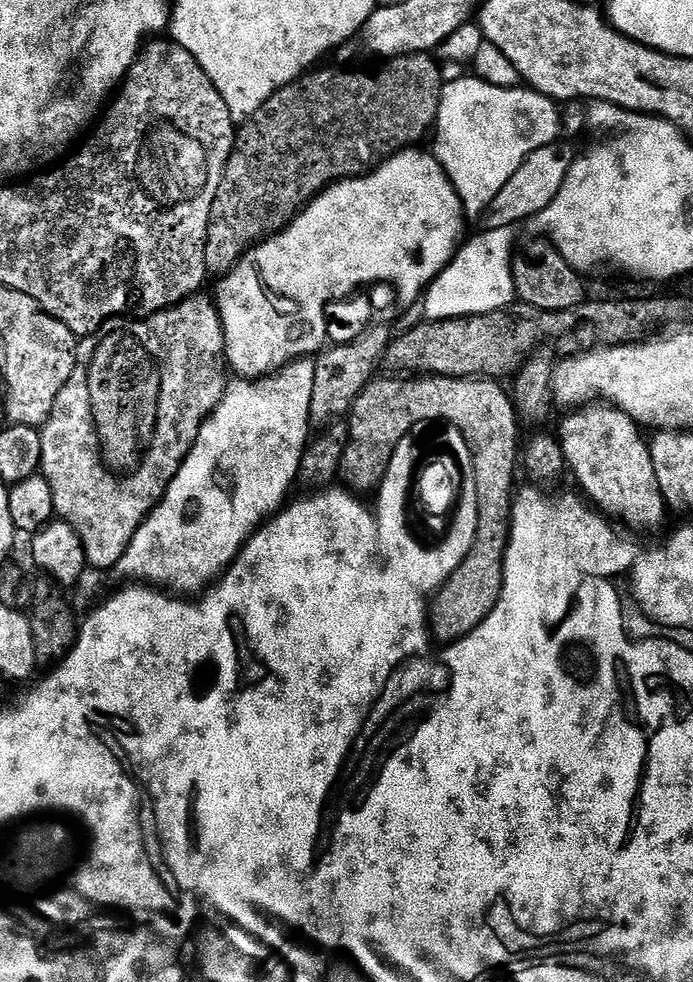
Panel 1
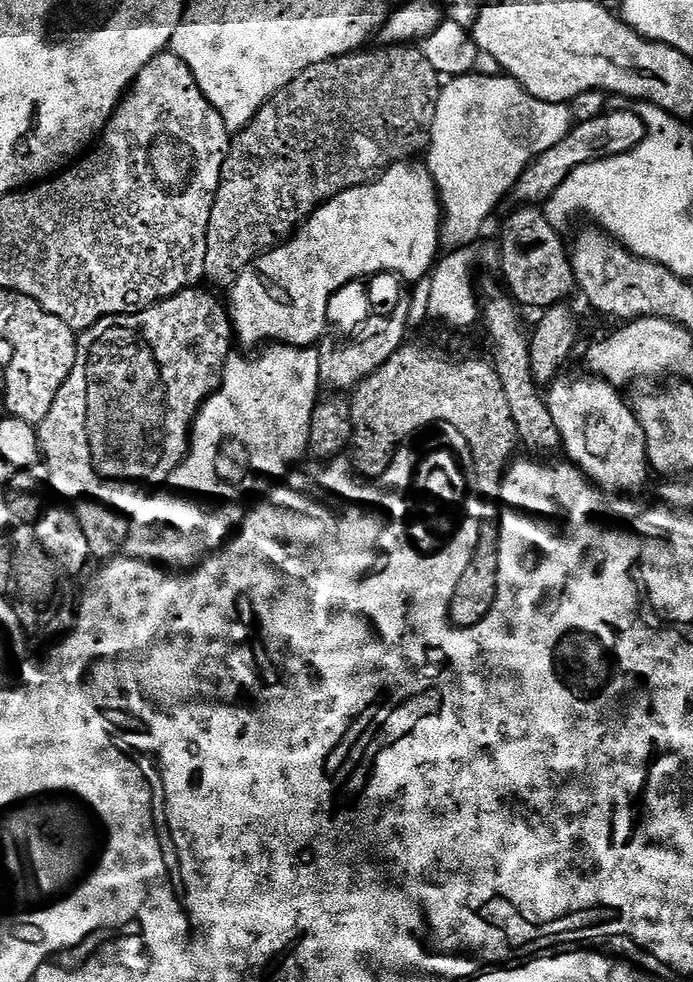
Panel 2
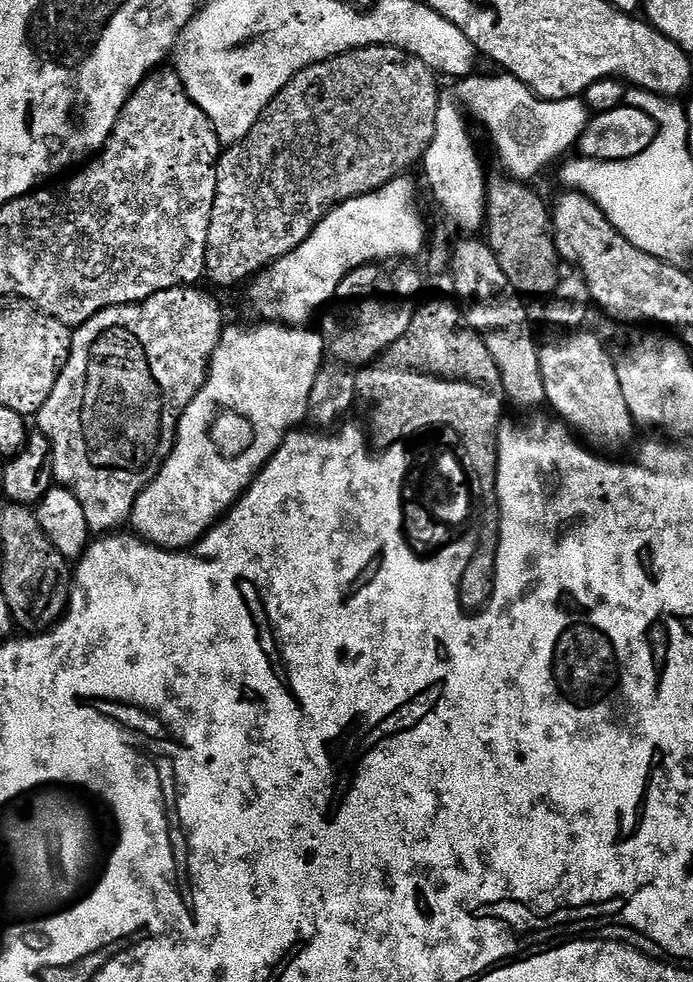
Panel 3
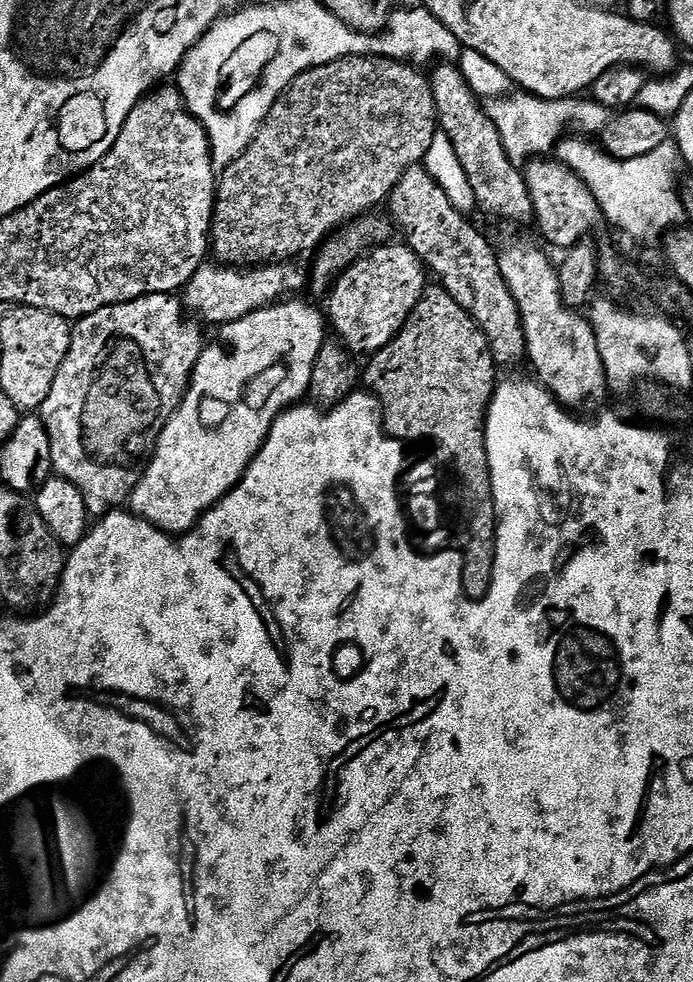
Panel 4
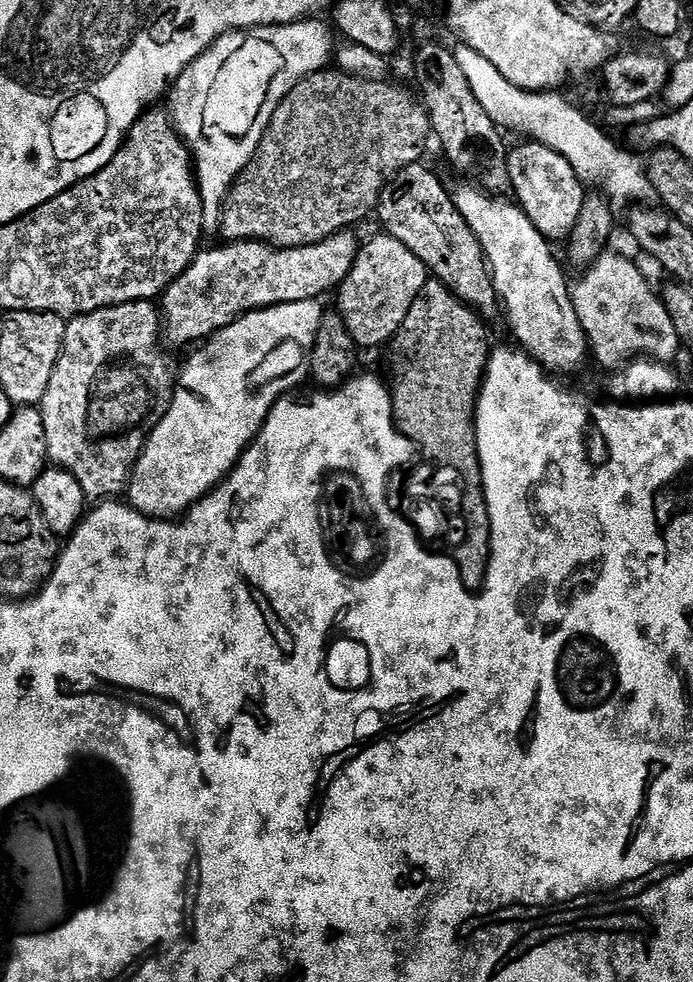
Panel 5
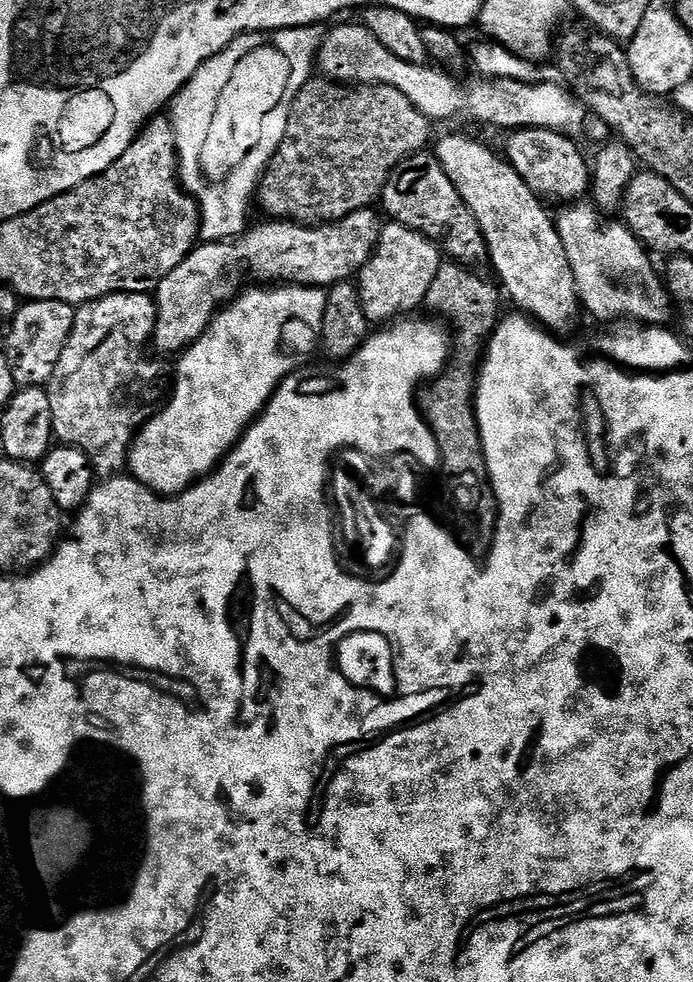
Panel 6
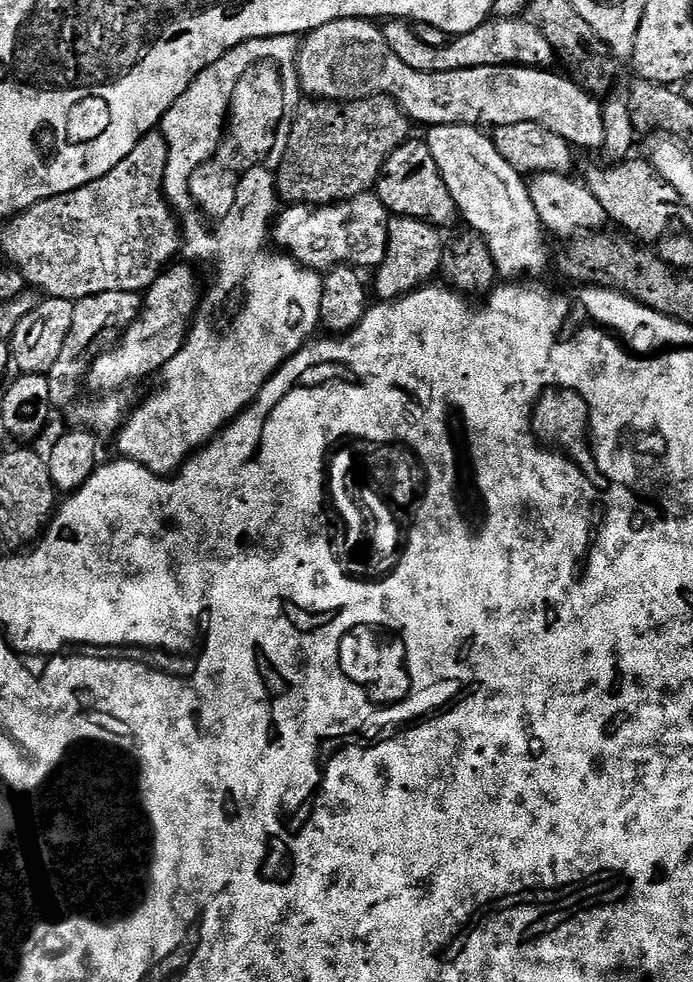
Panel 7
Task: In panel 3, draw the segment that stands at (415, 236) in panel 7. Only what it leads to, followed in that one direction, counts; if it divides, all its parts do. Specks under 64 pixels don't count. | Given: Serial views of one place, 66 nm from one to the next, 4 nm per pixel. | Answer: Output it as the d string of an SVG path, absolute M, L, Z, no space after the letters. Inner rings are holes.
M404 262L401 268L396 268L387 276L383 272L383 267L376 264L366 264L363 268L354 270L350 274L346 274L346 278L338 286L336 296L368 296L375 288L385 288L386 291L392 292L392 296L396 300L392 300L389 304L368 304L360 312L357 320L328 320L322 327L322 335L324 338L324 346L327 355L331 357L337 364L345 366L363 366L372 363L373 360L379 358L385 350L394 342L398 342L398 338L402 338L402 334L406 334L406 330L412 321L413 309L408 308L408 299L416 296L420 292L420 274L421 269L411 268L411 263Z

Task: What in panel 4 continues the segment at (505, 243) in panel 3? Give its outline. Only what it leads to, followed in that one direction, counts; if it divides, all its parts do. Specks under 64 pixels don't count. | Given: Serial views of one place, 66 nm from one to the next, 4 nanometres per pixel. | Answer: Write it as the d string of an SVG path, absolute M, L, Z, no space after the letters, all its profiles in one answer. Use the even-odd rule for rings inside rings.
M442 62L429 73L439 125L457 152L466 178L476 195L476 203L492 216L509 216L512 220L533 219L532 199L524 173L507 156L498 128L486 113L485 105L474 93L457 65Z

